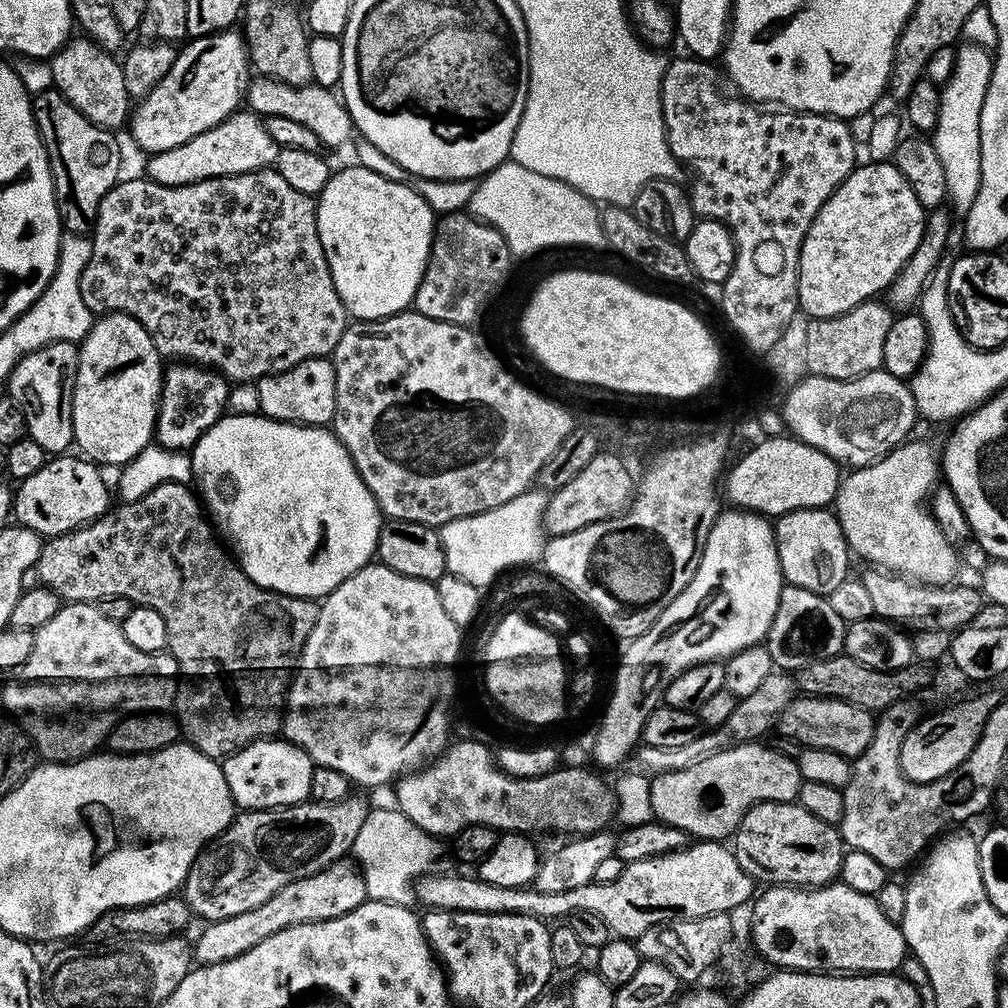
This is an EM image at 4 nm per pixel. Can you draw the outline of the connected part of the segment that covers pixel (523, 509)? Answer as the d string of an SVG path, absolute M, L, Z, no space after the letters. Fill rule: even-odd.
M526 491L494 510L443 525L439 533L448 572L458 578L466 578L466 582L484 590L501 574L528 566L536 555L537 559L546 543L544 508L548 505L549 493L536 491Z

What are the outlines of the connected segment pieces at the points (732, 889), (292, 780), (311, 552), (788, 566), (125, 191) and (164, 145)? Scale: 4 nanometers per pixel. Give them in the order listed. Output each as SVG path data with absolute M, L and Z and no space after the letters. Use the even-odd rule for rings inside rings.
M700 840L689 843L686 848L679 848L670 854L662 854L654 858L642 858L633 864L625 864L622 874L614 878L614 882L595 882L579 886L577 889L565 890L562 893L542 893L533 887L507 888L506 886L493 886L490 882L480 879L479 875L451 876L448 872L433 871L425 874L415 881L414 900L415 903L425 904L425 909L450 910L451 912L473 912L474 914L526 914L536 916L545 922L556 922L566 918L574 910L590 910L590 914L598 914L602 922L612 932L613 937L637 941L650 926L665 924L671 920L693 920L710 914L726 912L735 913L735 908L740 908L744 903L747 905L753 899L754 881L742 866L738 866L738 858L727 843L718 840Z
M265 738L246 744L237 752L223 757L222 767L226 786L230 786L232 803L240 810L259 810L261 808L288 808L292 804L303 804L310 797L310 774L313 762L297 744L283 738Z
M225 414L217 420L214 426L210 426L196 439L196 443L190 449L190 455L194 484L198 489L199 499L206 509L215 531L226 541L227 547L236 563L240 565L240 569L258 586L281 592L287 596L323 598L329 592L333 592L346 578L353 576L359 568L366 567L375 557L376 543L382 523L380 507L376 504L374 494L370 494L366 482L362 482L346 446L342 446L342 442L336 437L335 432L324 426L284 424L280 420L269 420L263 414L255 415L231 416L231 414Z
M828 508L794 510L775 517L774 531L780 572L787 583L802 586L802 590L814 590L814 594L827 597L843 586L848 576L850 549L835 511Z
M275 167L259 168L246 174L206 178L202 182L186 186L162 186L147 178L121 179L102 198L90 239L90 262L86 262L86 270L82 270L80 282L82 300L89 310L93 314L121 312L142 322L146 334L150 334L161 357L168 359L169 356L169 361L172 362L191 362L210 368L229 382L237 380L240 384L251 385L264 376L290 370L290 366L298 366L298 362L312 356L331 357L334 346L338 346L338 338L342 338L350 323L348 310L340 301L334 278L330 274L330 266L326 262L326 254L322 250L322 238L318 238L316 200L302 194L302 190L294 190L294 186L290 186L290 182L286 182L286 178L282 178Z
M239 31L215 32L189 39L177 51L174 66L131 109L132 140L144 154L174 150L198 134L218 126L241 107L250 79L250 61Z

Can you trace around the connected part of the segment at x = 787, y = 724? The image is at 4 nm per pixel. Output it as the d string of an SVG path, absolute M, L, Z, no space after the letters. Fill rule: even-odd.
M807 694L797 695L782 710L778 721L778 729L788 740L797 740L800 746L807 748L821 748L826 751L834 751L849 758L855 758L870 746L870 738L876 729L876 721L873 713L868 713L867 707L851 704L845 700L831 700L828 696L809 696Z

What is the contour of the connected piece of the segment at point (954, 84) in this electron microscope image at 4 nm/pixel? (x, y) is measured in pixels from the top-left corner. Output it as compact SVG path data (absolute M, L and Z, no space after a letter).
M965 43L957 49L955 68L951 78L943 85L940 93L939 121L932 133L932 141L946 172L946 186L949 205L959 213L967 215L981 182L981 139L979 119L982 103L986 96L992 73L993 57L985 48Z

